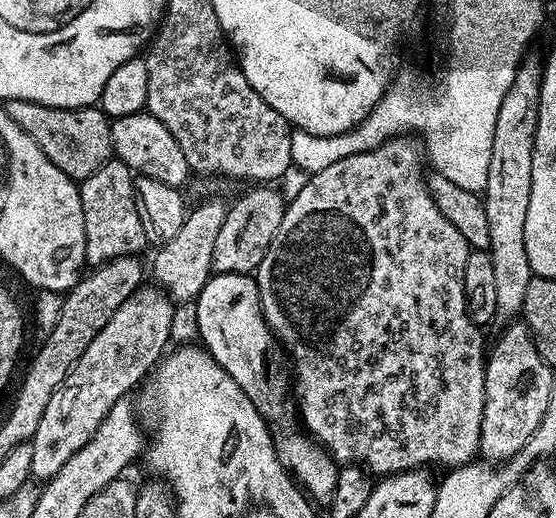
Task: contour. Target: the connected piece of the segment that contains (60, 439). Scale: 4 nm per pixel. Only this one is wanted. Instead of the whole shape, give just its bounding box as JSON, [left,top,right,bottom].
[30,285,175,481]

